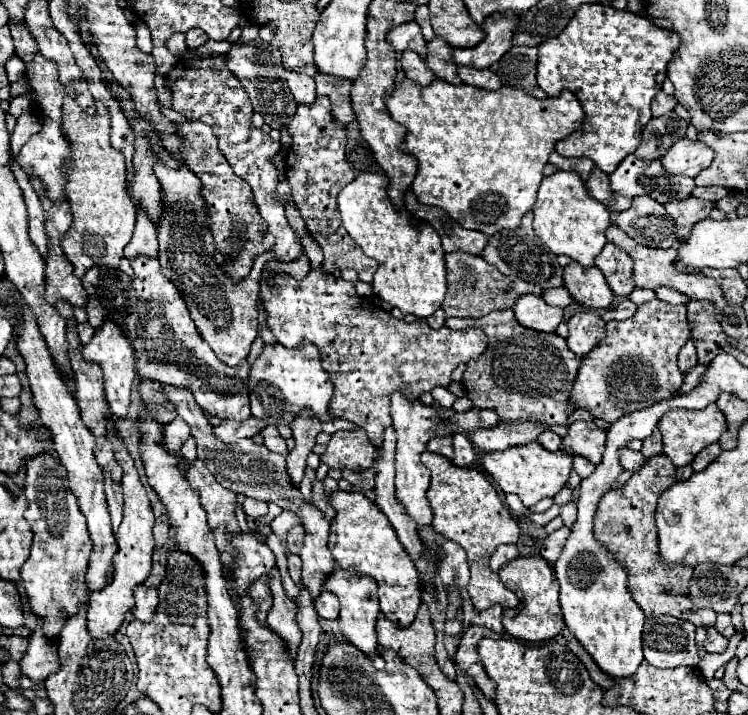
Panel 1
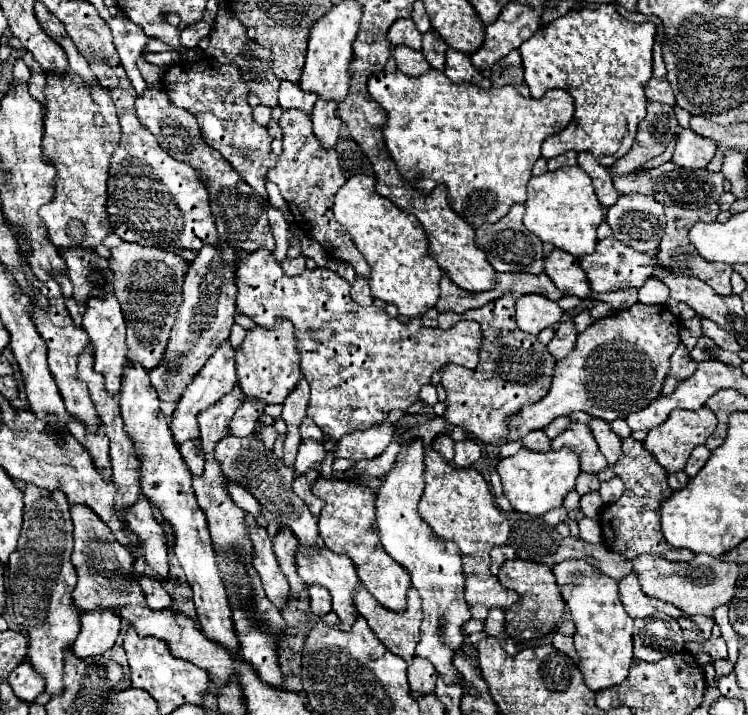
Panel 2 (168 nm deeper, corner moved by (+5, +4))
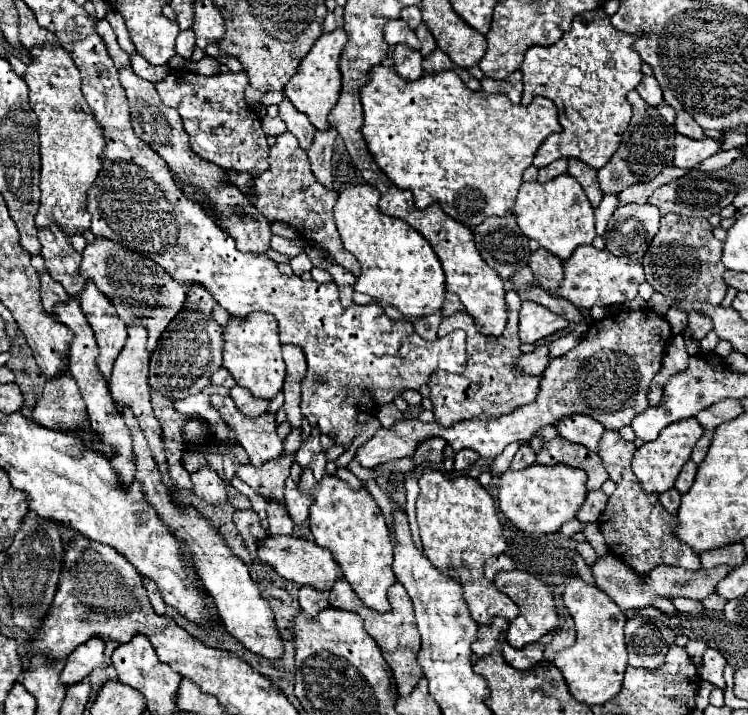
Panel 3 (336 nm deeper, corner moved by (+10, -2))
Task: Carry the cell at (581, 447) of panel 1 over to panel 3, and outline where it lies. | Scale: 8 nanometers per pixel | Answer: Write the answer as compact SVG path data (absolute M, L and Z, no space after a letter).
M555 436L553 440L545 442L541 452L537 454L537 464L543 466L571 466L571 468L581 468L587 472L587 490L597 490L601 488L601 484L609 478L607 470L601 464L601 458L587 450L581 444L573 444L573 442L565 442L559 436Z

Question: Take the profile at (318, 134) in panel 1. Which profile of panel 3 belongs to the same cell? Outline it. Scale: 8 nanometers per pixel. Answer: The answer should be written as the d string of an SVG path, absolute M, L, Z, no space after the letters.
M285 132L285 134L277 136L277 144L269 148L269 170L255 178L255 190L257 190L257 194L253 196L251 204L269 222L291 224L303 240L323 246L353 276L361 274L361 266L359 266L357 258L343 248L343 242L341 242L335 222L333 222L333 206L335 206L339 194L335 190L325 190L319 182L315 182L315 176L309 168L307 152L301 150L301 146L299 146L297 138L293 138L293 134Z

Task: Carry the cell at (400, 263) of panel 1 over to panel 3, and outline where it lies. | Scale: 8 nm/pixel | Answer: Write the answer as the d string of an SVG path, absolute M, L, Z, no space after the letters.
M357 184L357 186L345 188L339 194L339 200L335 204L335 224L337 224L337 230L341 234L343 246L361 264L361 276L357 278L355 290L369 294L373 300L379 300L379 302L385 302L385 304L399 308L407 318L419 318L419 316L427 316L427 314L441 310L447 288L445 288L443 268L441 268L439 260L435 258L433 248L407 222L381 214L379 208L377 208L377 202L379 202L379 190L375 190L369 184Z

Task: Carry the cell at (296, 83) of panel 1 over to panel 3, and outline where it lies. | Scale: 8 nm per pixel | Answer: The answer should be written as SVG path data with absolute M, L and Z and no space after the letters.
M285 98L279 104L279 118L287 124L287 130L299 140L299 146L303 150L309 150L309 146L313 142L313 136L315 136L313 124L305 118L305 114L295 110L295 106L289 102L289 98Z

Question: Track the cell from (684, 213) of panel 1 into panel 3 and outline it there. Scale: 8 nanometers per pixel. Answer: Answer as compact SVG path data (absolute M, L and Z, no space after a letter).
M665 214L661 228L643 256L645 278L655 292L669 300L703 300L719 306L725 298L727 284L723 280L725 266L721 262L723 242L713 236L713 226L705 218Z

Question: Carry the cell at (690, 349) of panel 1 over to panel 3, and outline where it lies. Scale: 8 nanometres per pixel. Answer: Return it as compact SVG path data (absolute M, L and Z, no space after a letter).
M689 310L689 326L687 326L687 332L691 332L697 340L701 340L711 328L713 328L713 322L709 320L709 316L705 316L701 312L695 312L695 310Z

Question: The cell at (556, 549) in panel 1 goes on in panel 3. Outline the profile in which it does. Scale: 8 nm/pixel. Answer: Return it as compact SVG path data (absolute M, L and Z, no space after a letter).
M607 554L605 558L599 558L595 562L595 566L591 566L591 572L595 576L595 586L597 588L601 588L621 610L631 610L631 608L651 606L651 602L657 600L657 598L673 598L673 596L685 596L685 598L693 598L693 600L707 598L709 594L713 594L717 582L727 576L729 568L727 566L715 566L715 568L709 568L709 570L701 568L701 570L691 572L691 570L685 570L685 568L657 566L647 576L639 576L637 572L633 572L633 568L625 566L621 560Z

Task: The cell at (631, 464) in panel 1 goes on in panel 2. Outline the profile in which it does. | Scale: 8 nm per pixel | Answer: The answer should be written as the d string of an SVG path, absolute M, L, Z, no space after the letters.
M594 418L588 426L590 426L590 430L592 430L592 434L594 434L594 438L596 438L596 442L598 442L600 450L602 450L602 454L606 456L608 464L614 466L614 462L618 458L622 458L622 440L600 418Z

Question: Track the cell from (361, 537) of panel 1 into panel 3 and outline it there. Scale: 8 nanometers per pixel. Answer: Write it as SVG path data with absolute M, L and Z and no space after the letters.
M303 470L297 486L301 492L309 492L315 498L309 510L309 528L315 542L333 554L333 560L339 564L343 576L365 606L377 612L389 610L387 588L395 582L395 574L391 570L393 542L381 508L373 496L367 492L367 488L359 488L355 492L347 482L329 474L317 482L313 480L311 470Z

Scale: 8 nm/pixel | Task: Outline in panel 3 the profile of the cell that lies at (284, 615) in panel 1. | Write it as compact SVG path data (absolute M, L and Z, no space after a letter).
M251 508L249 510L236 510L233 515L233 520L239 533L243 536L247 550L257 556L257 542L261 538L267 538L267 530L261 527L260 519Z

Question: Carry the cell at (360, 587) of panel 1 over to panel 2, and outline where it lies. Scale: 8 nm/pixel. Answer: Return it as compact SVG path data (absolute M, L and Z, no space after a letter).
M298 548L296 550L296 566L298 566L298 574L300 578L310 586L310 584L320 584L324 588L328 588L330 596L332 596L332 610L338 614L338 628L348 632L352 628L352 624L358 618L358 610L354 606L354 592L358 592L362 588L360 578L356 576L356 568L352 564L352 560L348 556L342 554L334 554L328 548L318 548L318 550L310 550L310 548Z

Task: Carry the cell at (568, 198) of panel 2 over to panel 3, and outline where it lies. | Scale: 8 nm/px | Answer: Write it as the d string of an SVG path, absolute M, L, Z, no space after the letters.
M569 174L557 176L545 184L523 182L515 200L515 216L521 232L537 240L539 246L555 254L559 260L567 260L579 246L591 244L595 238L593 206L585 198L581 184Z

